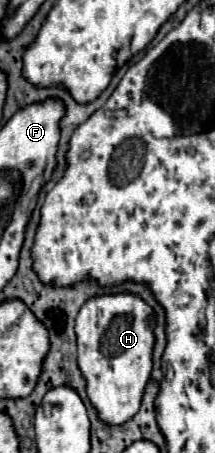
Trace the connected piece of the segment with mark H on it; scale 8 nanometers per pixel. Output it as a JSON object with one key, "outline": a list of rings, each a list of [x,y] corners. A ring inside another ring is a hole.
{"outline":[[[133,292],[93,296],[79,310],[75,324],[79,368],[87,378],[89,400],[103,422],[123,424],[137,414],[153,370],[153,330],[153,308]]]}

